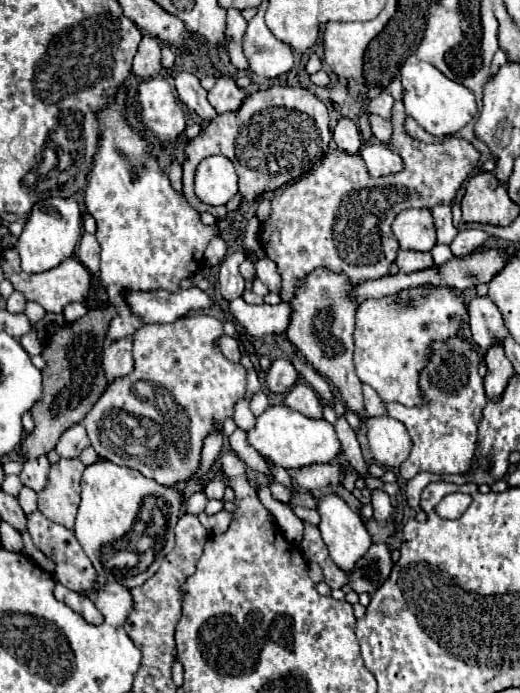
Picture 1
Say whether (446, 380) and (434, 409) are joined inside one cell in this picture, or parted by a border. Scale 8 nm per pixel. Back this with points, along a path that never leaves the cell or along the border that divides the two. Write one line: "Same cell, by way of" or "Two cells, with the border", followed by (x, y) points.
Same cell, by way of (444, 395)

